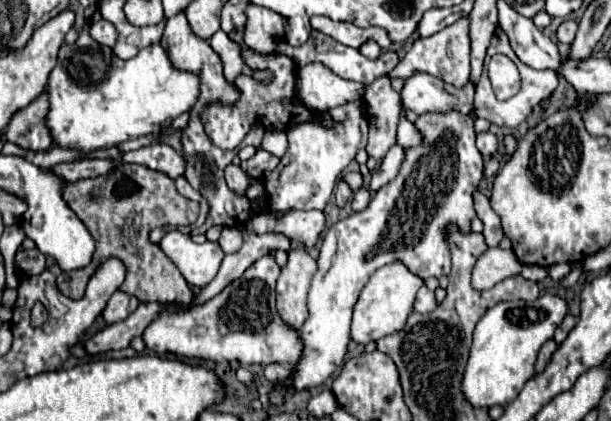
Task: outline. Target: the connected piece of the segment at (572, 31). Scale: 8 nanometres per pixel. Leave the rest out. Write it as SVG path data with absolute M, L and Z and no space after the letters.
M564 20L560 26L558 26L558 40L564 42L564 44L572 44L574 42L574 36L576 36L576 30L578 30L578 24L574 20Z

